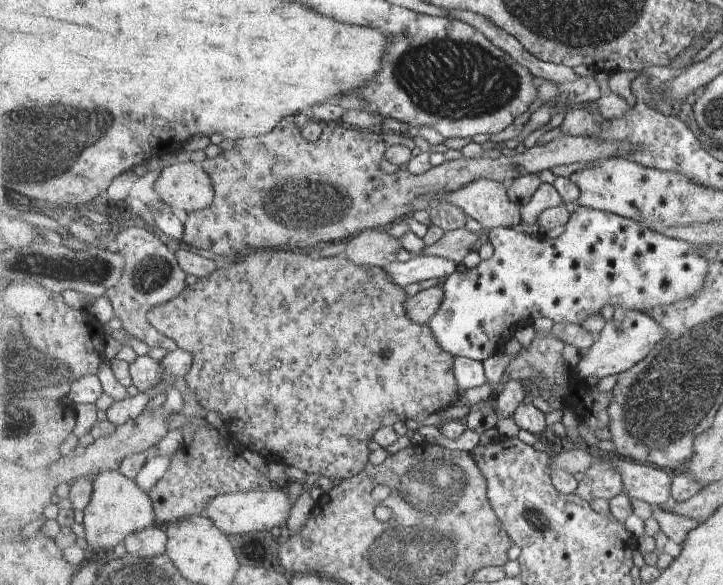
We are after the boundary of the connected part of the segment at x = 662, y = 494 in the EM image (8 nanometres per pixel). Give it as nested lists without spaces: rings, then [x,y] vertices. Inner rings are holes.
[[[621,458],[613,466],[623,474],[625,492],[630,498],[637,498],[657,508],[670,504],[673,497],[673,480],[665,470],[653,464],[642,464]]]

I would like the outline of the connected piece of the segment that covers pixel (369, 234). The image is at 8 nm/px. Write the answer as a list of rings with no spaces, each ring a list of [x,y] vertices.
[[[387,228],[364,231],[358,236],[351,238],[347,244],[343,255],[347,257],[347,260],[351,260],[353,264],[361,266],[390,266],[397,261],[399,250],[404,248],[403,244],[401,244],[401,239],[391,236],[387,232]]]

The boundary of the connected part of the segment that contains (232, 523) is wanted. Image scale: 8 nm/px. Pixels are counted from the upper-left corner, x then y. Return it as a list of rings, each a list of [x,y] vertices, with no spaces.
[[[287,490],[237,492],[236,494],[219,494],[205,506],[204,515],[225,533],[225,536],[263,532],[273,530],[275,526],[284,527],[291,516],[296,495],[289,496]]]

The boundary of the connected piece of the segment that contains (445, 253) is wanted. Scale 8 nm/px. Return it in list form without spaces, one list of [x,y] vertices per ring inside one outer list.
[[[459,228],[453,231],[446,231],[443,238],[436,244],[425,245],[424,256],[439,256],[440,258],[449,258],[457,263],[463,263],[463,258],[475,248],[477,240],[483,236],[482,229],[479,232],[473,232],[469,228]]]

